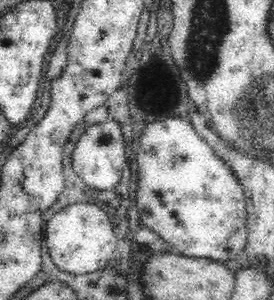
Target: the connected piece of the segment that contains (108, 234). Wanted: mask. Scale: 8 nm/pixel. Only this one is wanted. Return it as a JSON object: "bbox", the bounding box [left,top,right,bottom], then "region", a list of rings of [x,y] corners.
{"bbox":[44,202,116,273],"region":[[[75,202],[49,215],[46,219],[44,240],[56,266],[72,273],[94,272],[113,257],[116,235],[112,232],[110,218],[90,202]]]}

